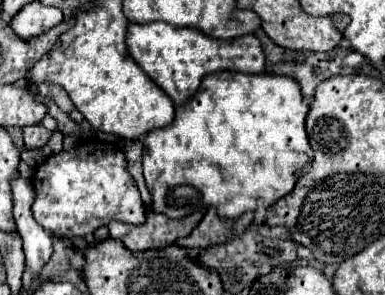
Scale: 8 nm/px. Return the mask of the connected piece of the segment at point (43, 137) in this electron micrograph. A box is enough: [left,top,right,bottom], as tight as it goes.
[24,125,50,149]

